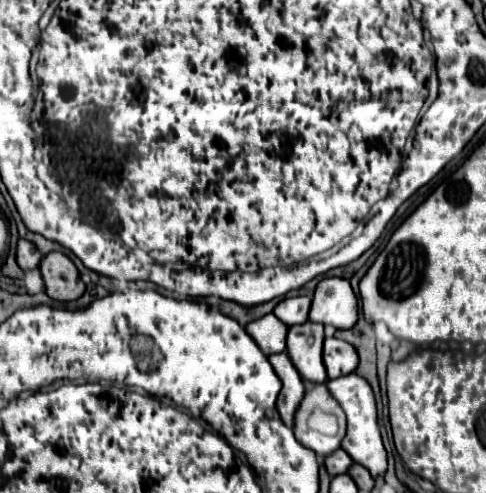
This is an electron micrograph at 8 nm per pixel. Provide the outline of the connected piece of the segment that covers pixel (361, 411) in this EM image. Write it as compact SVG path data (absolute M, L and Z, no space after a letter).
M356 373L332 379L326 383L328 391L332 393L332 397L338 401L338 405L342 407L342 411L346 413L348 419L348 433L342 441L342 449L354 459L354 463L360 463L364 467L368 467L368 471L372 473L372 477L378 477L386 471L388 459L386 459L386 449L382 445L382 437L380 437L380 429L378 429L378 417L376 417L376 401L374 401L374 393L372 387L368 385L366 379L362 379Z

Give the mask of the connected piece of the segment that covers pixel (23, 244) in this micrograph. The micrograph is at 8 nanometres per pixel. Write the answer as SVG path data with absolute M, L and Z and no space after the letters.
M20 239L18 245L16 245L16 261L18 265L26 271L26 269L32 269L32 267L38 267L42 255L40 251L36 251L36 245L26 241L26 239Z

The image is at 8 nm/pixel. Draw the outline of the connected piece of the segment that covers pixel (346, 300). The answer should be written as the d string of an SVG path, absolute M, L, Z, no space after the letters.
M326 277L318 283L310 321L332 325L336 329L352 329L358 321L358 301L346 279Z

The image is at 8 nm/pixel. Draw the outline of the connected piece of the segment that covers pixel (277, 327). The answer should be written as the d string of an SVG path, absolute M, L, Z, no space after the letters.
M270 313L270 315L264 315L264 317L248 323L246 331L258 343L258 347L264 351L264 355L284 351L288 327L276 315Z

